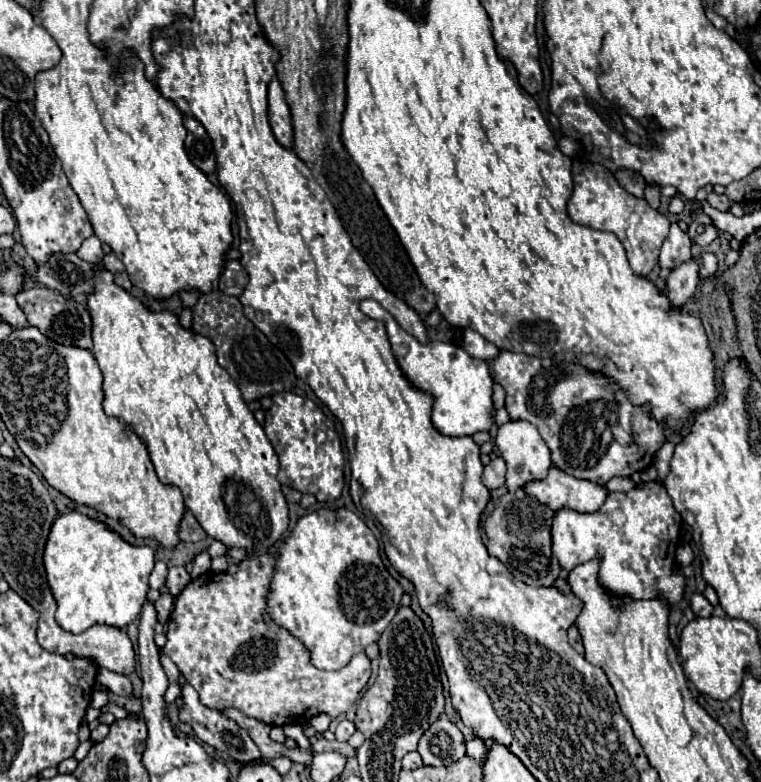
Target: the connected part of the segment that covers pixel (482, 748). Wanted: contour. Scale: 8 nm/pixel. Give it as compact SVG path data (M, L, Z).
M472 735L472 737L466 741L466 751L468 751L468 755L472 755L478 763L482 763L484 757L486 757L486 745L484 745L482 739L478 739L476 735Z

